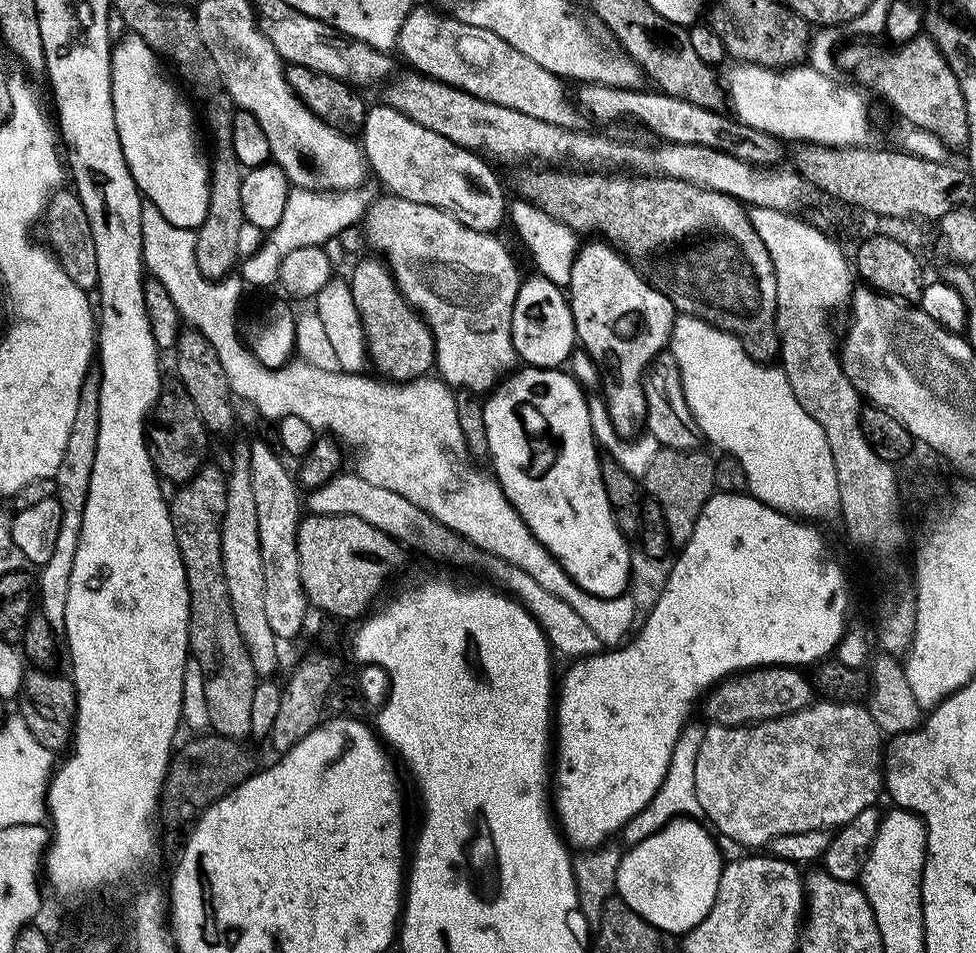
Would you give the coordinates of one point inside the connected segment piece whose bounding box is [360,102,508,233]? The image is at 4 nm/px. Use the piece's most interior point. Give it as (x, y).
(413, 162)

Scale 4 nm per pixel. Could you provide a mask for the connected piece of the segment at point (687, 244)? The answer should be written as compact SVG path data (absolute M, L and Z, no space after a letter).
M588 170L536 171L540 172L526 173L520 184L523 199L533 201L543 212L550 214L550 218L570 226L578 234L596 232L592 234L622 250L623 255L635 264L637 272L670 298L677 313L693 316L737 336L755 360L772 362L779 357L774 266L740 201L718 194L718 190L665 176L593 174Z

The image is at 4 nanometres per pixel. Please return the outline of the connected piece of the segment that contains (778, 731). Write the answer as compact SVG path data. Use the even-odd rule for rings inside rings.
M824 698L821 701L821 704L813 702L808 707L789 716L783 716L777 720L763 720L760 724L743 728L727 728L721 724L712 724L704 728L702 746L698 750L698 758L695 762L694 784L698 790L698 802L702 802L703 819L721 837L724 835L726 839L733 840L736 844L745 844L748 847L745 849L760 850L780 835L798 834L800 831L818 830L819 828L839 829L841 826L849 824L858 814L862 814L862 810L873 807L877 803L876 799L879 798L880 792L882 796L882 789L885 787L884 757L886 748L882 740L880 744L880 739L882 739L880 728L863 703L841 702L831 698Z

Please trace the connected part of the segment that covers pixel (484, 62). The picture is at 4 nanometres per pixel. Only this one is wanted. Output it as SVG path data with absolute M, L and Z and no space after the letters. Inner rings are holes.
M413 7L412 13L402 22L398 52L404 55L409 69L474 94L474 98L482 98L498 106L510 106L510 110L542 118L551 124L574 128L581 123L581 113L574 104L572 109L563 79L543 69L533 59L526 58L493 31L466 25L452 15L435 10Z

